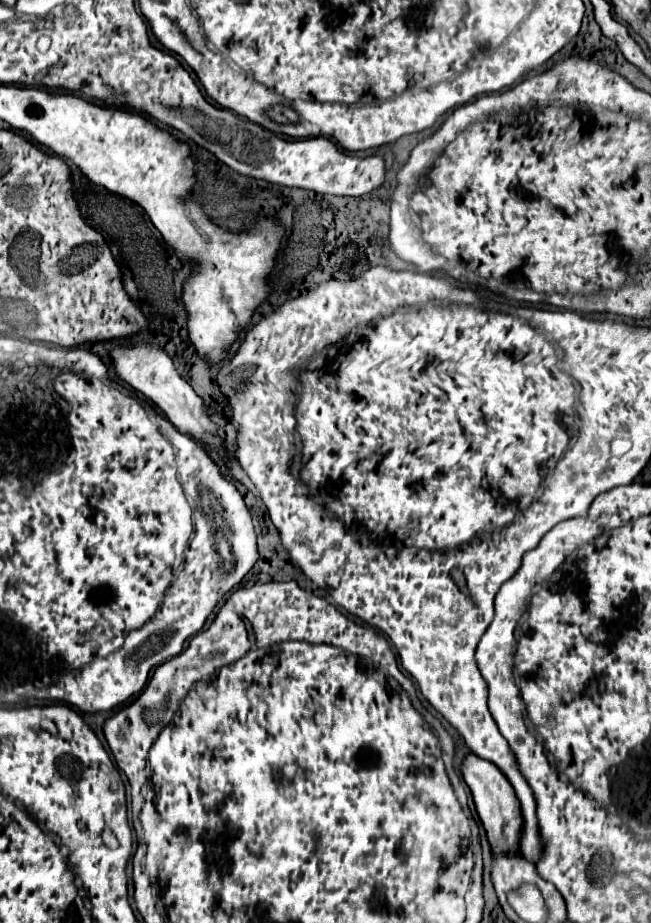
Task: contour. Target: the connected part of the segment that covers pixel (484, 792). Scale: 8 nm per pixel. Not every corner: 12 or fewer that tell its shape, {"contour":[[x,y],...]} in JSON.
{"contour":[[492,762],[462,774],[492,854],[520,854],[520,802]]}

